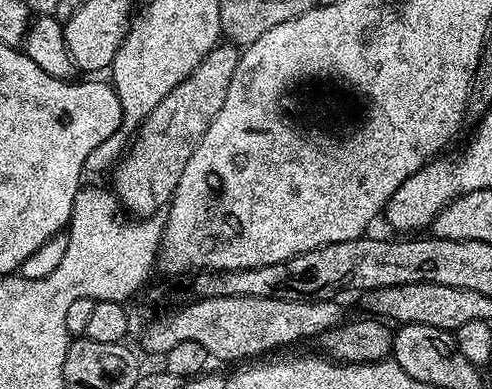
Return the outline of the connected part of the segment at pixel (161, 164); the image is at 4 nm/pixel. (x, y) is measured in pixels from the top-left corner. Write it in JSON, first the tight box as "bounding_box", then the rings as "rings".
{"bounding_box":[113,44,240,218],"rings":[[[234,44],[212,48],[201,65],[142,119],[140,126],[143,127],[135,138],[135,147],[115,170],[113,193],[128,215],[149,218],[170,203],[181,172],[185,172],[185,164],[189,164],[189,156],[193,156],[197,144],[201,144],[201,136],[205,136],[209,124],[213,124],[217,112],[221,112],[221,104],[225,104],[240,53],[240,47]]]}

